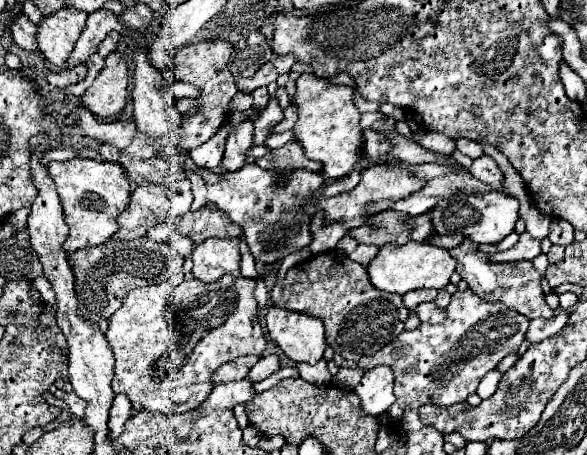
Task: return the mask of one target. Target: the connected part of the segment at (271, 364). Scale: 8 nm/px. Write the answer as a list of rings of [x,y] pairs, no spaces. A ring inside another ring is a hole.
[[[262,356],[254,366],[252,366],[252,370],[248,372],[248,380],[250,382],[260,382],[260,380],[264,380],[264,378],[268,378],[272,372],[276,372],[280,368],[280,360],[278,360],[278,356]]]

